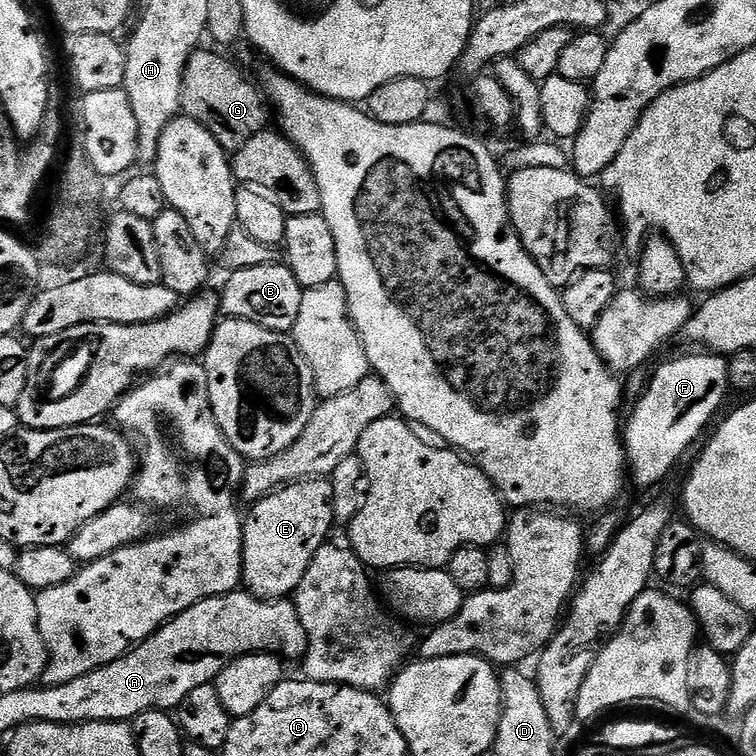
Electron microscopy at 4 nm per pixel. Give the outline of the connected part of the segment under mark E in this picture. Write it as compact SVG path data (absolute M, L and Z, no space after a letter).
M331 479L300 480L297 484L287 484L266 498L255 501L243 517L244 522L244 574L242 584L247 591L260 600L282 600L291 597L306 574L306 566L318 554L318 550L329 539L328 531L334 528L332 519L332 499L334 490Z

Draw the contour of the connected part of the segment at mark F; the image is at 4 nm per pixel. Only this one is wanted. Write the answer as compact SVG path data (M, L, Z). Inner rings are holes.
M692 350L689 356L676 356L658 365L652 380L650 376L644 391L639 393L637 400L640 401L632 417L629 420L627 417L622 428L631 483L633 480L640 488L652 488L662 483L671 474L672 467L687 454L688 447L700 435L705 435L704 427L721 415L720 407L727 396L730 396L728 362L723 355Z

